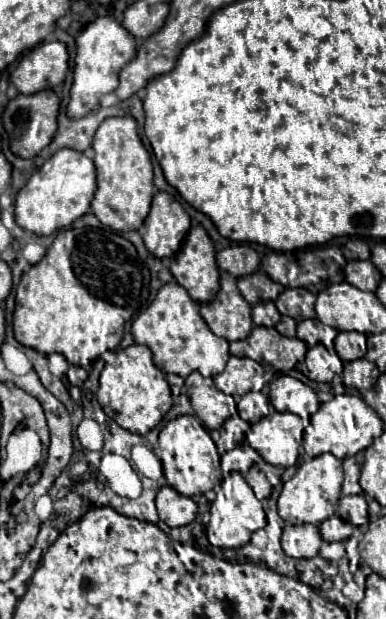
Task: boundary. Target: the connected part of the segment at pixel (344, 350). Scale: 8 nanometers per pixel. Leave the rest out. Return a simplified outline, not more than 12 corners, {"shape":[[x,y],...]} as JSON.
{"shape":[[339,332],[337,354],[343,362],[365,358],[365,334]]}

